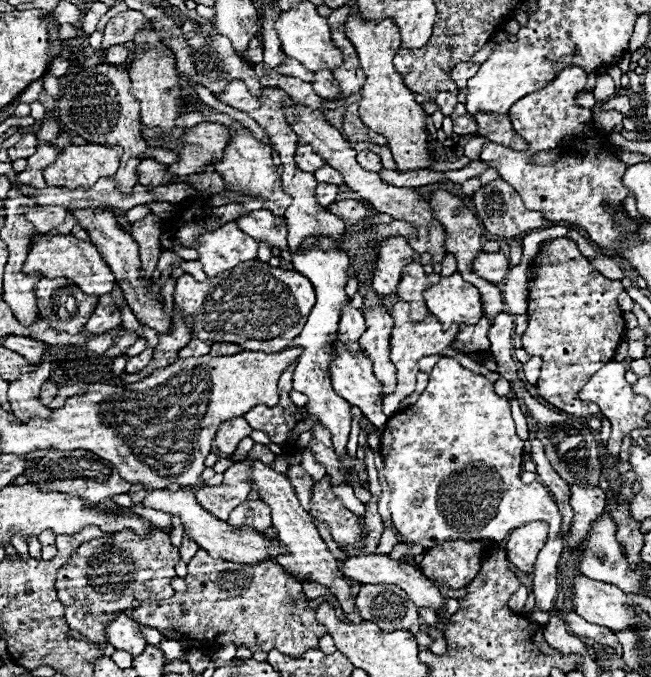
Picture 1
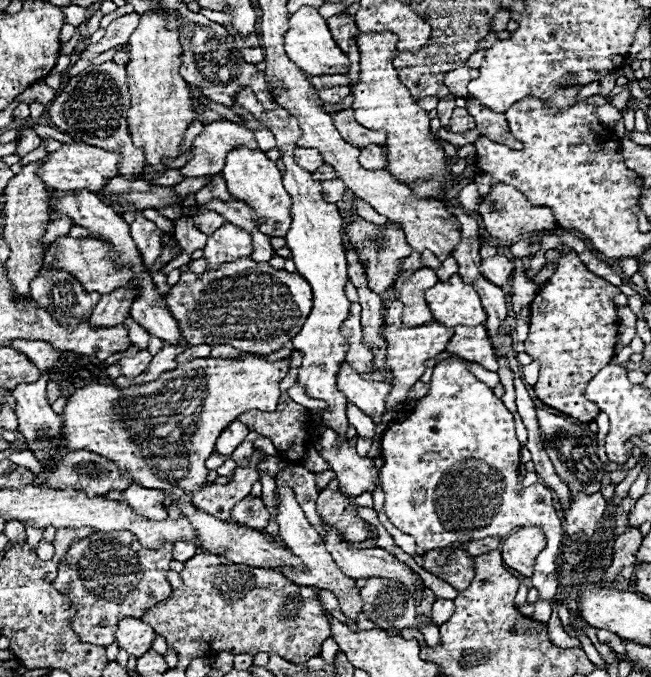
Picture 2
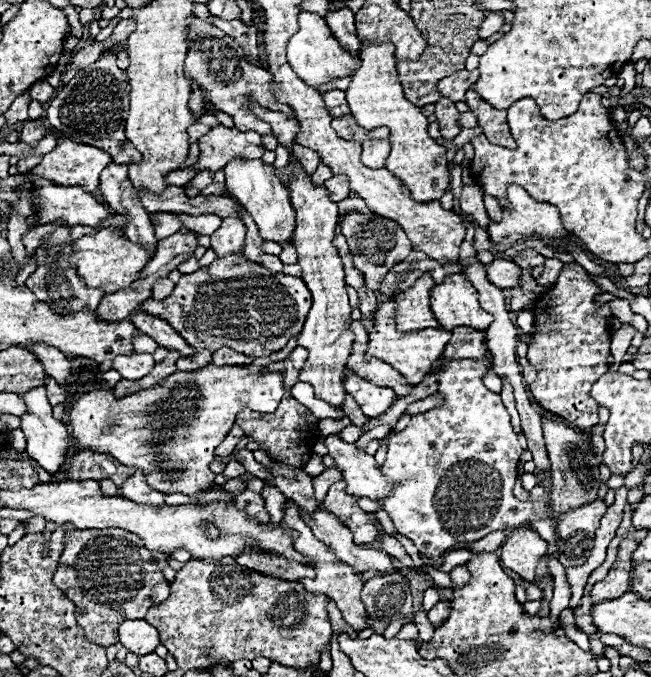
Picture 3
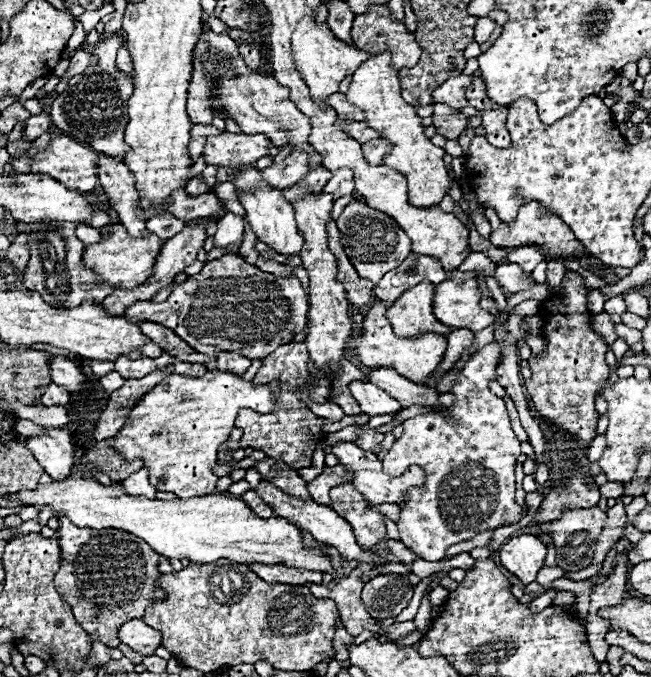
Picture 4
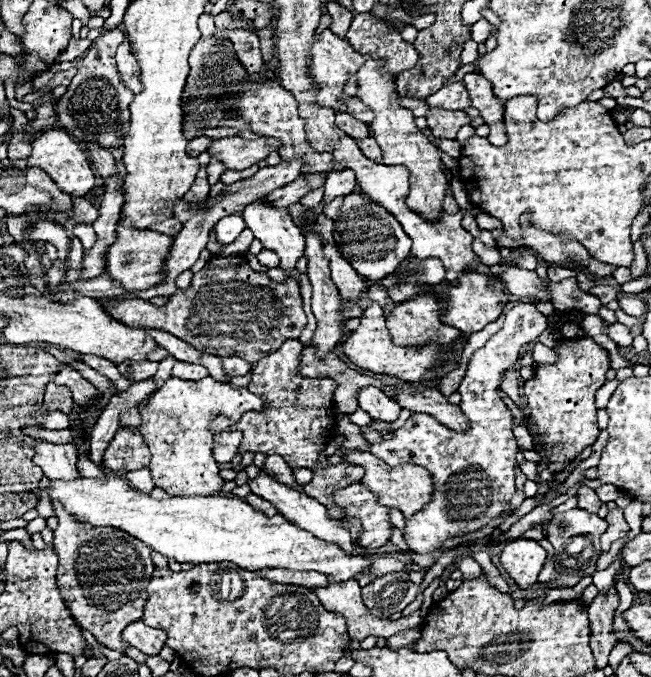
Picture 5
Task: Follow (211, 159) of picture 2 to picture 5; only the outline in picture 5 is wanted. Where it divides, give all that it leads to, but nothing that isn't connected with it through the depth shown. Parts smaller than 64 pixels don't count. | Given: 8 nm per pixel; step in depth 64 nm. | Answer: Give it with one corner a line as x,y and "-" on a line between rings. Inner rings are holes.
230,136
230,138
212,140
208,154
210,158
218,158
218,162
222,162
226,168
244,170
268,158
268,154
276,152
280,146
282,144
276,138
268,138
268,136
260,136
256,140
246,140
242,136

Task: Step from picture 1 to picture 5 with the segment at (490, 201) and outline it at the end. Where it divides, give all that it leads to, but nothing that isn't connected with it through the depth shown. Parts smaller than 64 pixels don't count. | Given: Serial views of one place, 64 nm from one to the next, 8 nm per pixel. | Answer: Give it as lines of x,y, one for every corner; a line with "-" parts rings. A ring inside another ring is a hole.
522,214
520,218
522,226
522,238
514,240
510,236
506,236
504,232
496,238
496,246
508,246
514,248
516,244
522,244
530,250
534,250
542,260
550,262
550,264
576,264
576,266
584,266
588,268
590,274
602,278
602,276
612,276
614,274
614,266
610,264
602,264
598,260
594,260
588,250
578,242
578,240
562,240
560,234
548,232
548,230
540,230
538,226
534,226
530,222
530,214

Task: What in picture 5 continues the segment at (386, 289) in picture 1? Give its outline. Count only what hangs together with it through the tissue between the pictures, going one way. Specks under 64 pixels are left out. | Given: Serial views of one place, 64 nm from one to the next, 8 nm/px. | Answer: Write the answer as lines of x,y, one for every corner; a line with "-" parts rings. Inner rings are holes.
364,194
346,196
338,216
334,218
334,240
340,248
340,254
356,268
360,276
370,282
378,282
392,274
406,260
412,246
398,220

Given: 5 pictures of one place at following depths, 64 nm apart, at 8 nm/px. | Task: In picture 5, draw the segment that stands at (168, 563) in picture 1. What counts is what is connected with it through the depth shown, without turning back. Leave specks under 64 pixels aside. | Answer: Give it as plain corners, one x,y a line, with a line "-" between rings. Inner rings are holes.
54,502
54,512
58,518
58,528
54,530
54,548
60,558
56,574
58,590
84,630
92,632
106,648
124,652
128,644
120,638
122,630
144,616
148,584
156,568
152,564
152,550
124,530
112,530
110,526
94,528
76,522
58,502
-
100,538
108,538
108,542
90,542

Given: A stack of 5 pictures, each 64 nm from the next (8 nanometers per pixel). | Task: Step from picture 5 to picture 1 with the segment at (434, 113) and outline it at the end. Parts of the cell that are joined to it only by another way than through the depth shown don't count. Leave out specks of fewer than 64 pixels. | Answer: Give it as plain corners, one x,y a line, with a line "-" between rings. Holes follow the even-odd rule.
438,92
436,94
436,106
442,110
444,116
452,114
452,110
454,110
456,104
458,104
458,98
452,92

